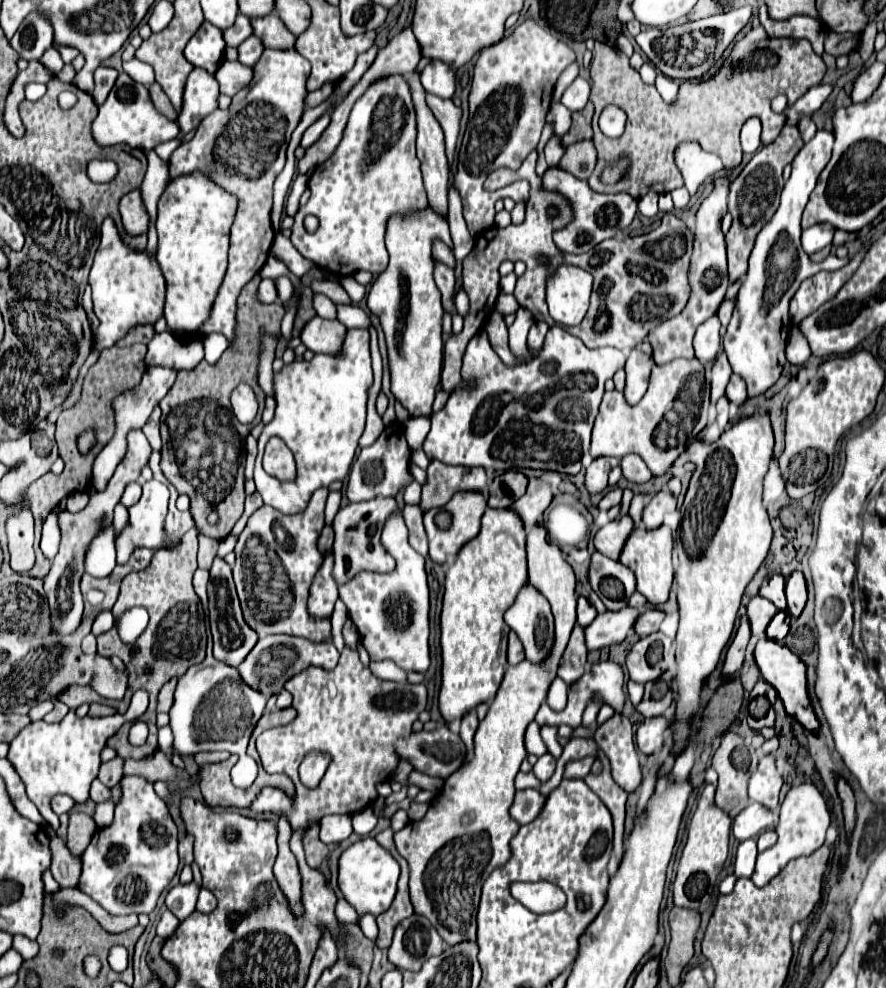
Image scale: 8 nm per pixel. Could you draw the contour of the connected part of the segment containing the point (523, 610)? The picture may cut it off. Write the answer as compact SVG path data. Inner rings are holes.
M532 584L522 588L504 620L522 640L530 662L540 662L548 656L554 642L554 618L548 600Z

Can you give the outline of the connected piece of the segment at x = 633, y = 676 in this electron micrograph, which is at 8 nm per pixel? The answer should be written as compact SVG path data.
M654 634L654 636L648 636L648 638L640 638L632 650L628 652L626 656L626 670L628 670L628 676L630 680L638 682L638 684L646 684L650 680L658 680L662 676L662 666L656 668L656 666L650 666L646 662L646 652L650 648L650 642L658 640L660 634Z

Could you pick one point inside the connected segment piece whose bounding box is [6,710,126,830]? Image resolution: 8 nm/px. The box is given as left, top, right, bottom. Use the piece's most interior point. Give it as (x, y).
(63, 758)

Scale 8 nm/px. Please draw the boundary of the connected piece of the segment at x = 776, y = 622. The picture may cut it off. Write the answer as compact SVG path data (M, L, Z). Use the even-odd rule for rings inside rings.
M780 610L780 612L772 618L772 622L768 624L766 634L768 634L768 638L780 642L780 640L788 634L788 630L790 630L790 614L788 614L786 610Z

